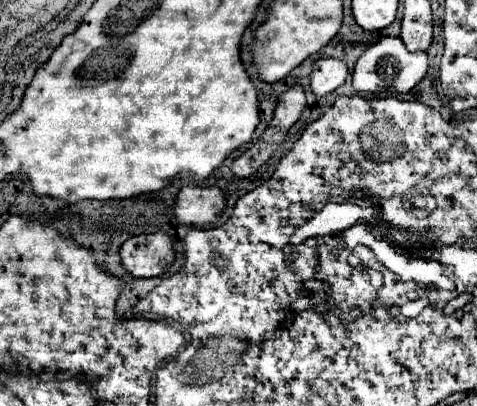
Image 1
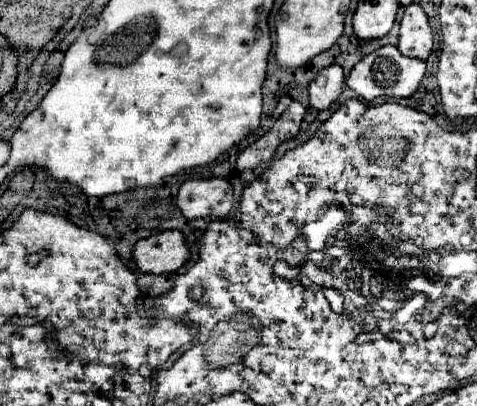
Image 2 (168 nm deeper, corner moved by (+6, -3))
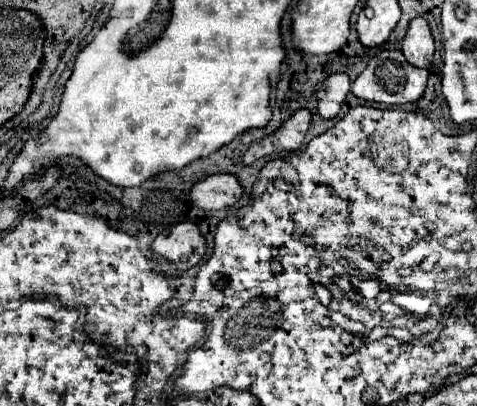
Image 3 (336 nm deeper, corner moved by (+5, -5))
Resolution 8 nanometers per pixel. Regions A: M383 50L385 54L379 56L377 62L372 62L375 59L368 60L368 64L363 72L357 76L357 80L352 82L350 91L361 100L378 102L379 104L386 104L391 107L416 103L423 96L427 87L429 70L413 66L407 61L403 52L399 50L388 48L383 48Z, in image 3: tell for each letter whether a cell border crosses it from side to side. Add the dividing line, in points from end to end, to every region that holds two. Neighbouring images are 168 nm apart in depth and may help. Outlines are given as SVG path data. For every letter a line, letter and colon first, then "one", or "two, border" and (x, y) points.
A: one

